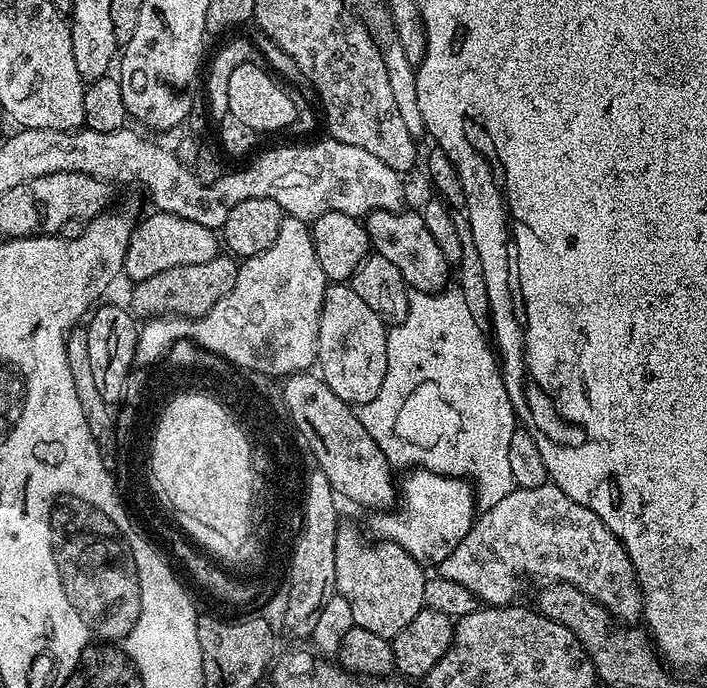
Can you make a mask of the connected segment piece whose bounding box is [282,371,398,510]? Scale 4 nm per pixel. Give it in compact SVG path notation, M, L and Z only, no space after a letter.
M311 371L294 372L283 381L282 389L289 418L299 439L308 443L315 467L322 474L326 474L337 497L344 499L345 496L346 499L353 500L364 508L376 508L372 510L391 509L398 500L398 484L397 481L392 481L393 465L389 464L386 454L382 454L378 442L374 442L374 438L366 434L366 426L362 426L362 422L356 417L356 408L347 404L342 398L338 398L338 394L334 394L334 390L330 390L328 383L319 375L312 375Z

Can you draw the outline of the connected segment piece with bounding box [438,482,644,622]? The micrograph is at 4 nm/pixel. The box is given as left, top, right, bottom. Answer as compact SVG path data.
M551 482L538 486L537 488L513 487L512 492L506 494L506 498L502 498L502 502L498 502L498 506L490 506L489 508L483 509L483 511L477 515L472 529L466 534L466 538L462 538L462 542L458 542L458 546L454 546L454 550L451 554L438 566L438 572L439 575L450 578L450 582L458 582L462 586L466 586L466 590L473 592L481 602L488 606L508 606L515 601L512 599L515 598L516 591L520 588L519 582L516 581L515 572L537 572L540 576L548 576L544 578L551 578L556 582L567 582L574 586L578 586L591 600L596 600L603 608L608 609L617 621L639 621L644 610L644 599L640 593L640 585L636 582L636 571L620 539L604 525L602 518L598 518L598 514L594 514L594 510L590 510L586 506L574 502L561 490L561 488L559 488L559 486Z

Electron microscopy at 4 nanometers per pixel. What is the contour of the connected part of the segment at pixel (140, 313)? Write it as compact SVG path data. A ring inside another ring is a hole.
M217 254L210 262L198 262L194 266L174 266L174 270L162 270L154 278L146 278L135 285L130 308L140 318L163 318L166 316L205 316L222 298L234 290L238 278L238 264L231 255Z

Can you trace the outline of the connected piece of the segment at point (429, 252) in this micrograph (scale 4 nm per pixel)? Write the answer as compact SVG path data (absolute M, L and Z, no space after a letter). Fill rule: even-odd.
M419 211L408 212L371 212L366 217L366 227L371 247L375 255L388 259L393 266L398 266L402 278L409 289L418 292L438 292L449 287L448 268L450 261L446 254L434 242L434 234L426 230L423 215Z

